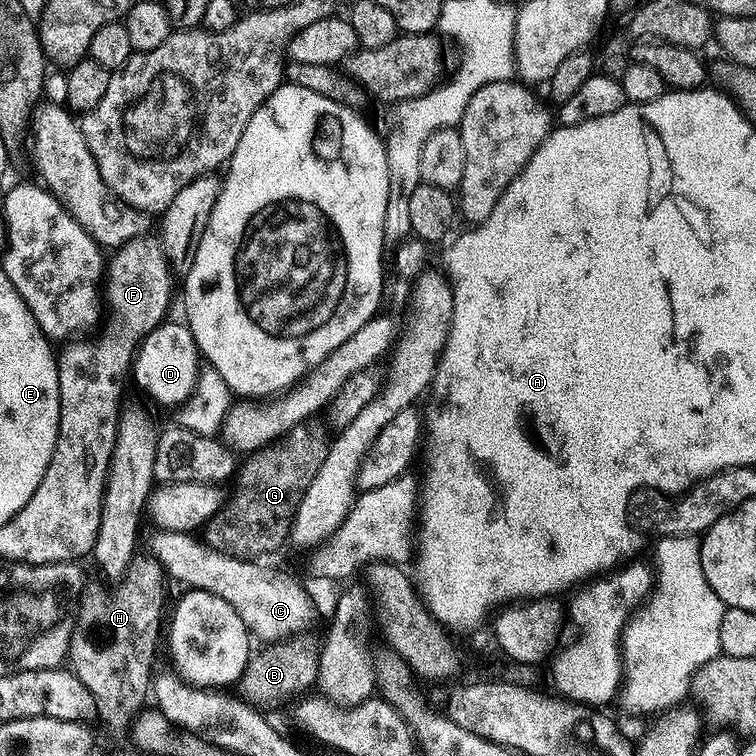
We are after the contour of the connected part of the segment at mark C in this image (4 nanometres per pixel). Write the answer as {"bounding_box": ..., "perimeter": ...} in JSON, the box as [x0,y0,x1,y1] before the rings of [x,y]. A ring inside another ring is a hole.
{"bounding_box":[151,532,316,642],"perimeter":[[[186,532],[155,533],[152,540],[151,555],[163,565],[165,573],[197,592],[209,592],[222,602],[230,602],[248,627],[249,633],[260,642],[279,642],[299,637],[312,624],[316,608],[308,597],[308,592],[292,576],[284,572],[275,572],[272,568],[263,568],[263,563],[248,558],[228,556],[211,548],[203,539]]]}

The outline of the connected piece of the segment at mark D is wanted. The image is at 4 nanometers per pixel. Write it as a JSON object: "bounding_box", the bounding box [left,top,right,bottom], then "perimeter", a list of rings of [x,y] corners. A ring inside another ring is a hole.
{"bounding_box":[134,322,202,406],"perimeter":[[[165,322],[156,327],[149,336],[140,341],[134,357],[136,372],[144,389],[148,390],[160,404],[179,406],[192,395],[196,388],[196,377],[202,368],[202,357],[196,347],[196,340],[187,323]]]}

